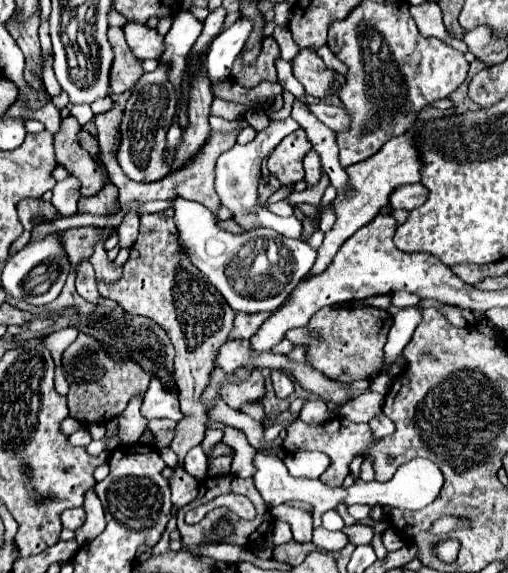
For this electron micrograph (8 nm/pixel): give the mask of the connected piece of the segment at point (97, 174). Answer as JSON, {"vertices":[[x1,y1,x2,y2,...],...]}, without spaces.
{"vertices":[[74,116,62,118,60,130,54,134,54,152,58,166,66,168,70,176,76,176,80,180,80,194,82,196,94,196,102,184,104,174,100,172,98,164,90,158,86,150,76,140,76,134,80,130,80,124]]}

